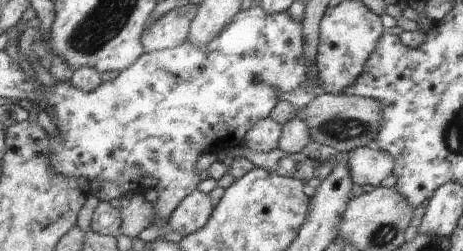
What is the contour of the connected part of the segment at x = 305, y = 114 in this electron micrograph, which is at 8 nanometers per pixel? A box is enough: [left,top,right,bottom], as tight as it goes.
[272,94,383,153]

